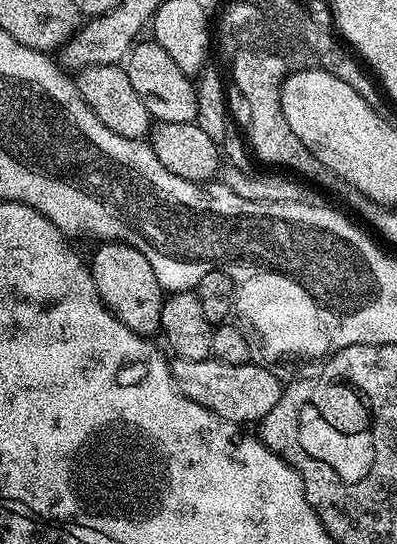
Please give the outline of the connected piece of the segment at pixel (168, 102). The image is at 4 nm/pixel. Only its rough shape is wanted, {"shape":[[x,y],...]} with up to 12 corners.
{"shape":[[154,39],[131,45],[125,67],[152,121],[194,124],[192,77]]}

